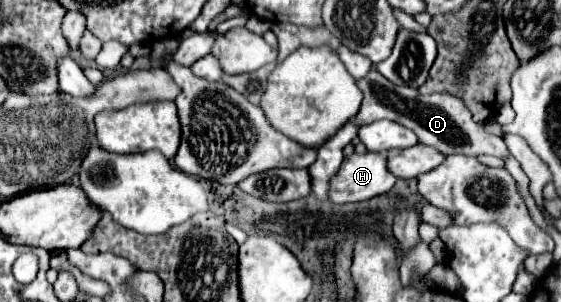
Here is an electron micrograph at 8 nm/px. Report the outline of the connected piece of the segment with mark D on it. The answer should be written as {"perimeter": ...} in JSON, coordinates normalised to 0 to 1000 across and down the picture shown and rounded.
{"perimeter":[[[667,222],[656,235],[652,255],[638,262],[635,281],[649,315],[642,368],[635,374],[635,387],[627,387],[627,401],[638,407],[638,421],[656,414],[674,394],[695,394],[695,401],[706,401],[706,407],[734,427],[749,474],[774,487],[791,513],[824,507],[824,513],[845,513],[845,520],[852,520],[852,513],[898,520],[906,507],[906,487],[898,480],[898,467],[888,454],[870,454],[863,421],[841,394],[841,381],[834,374],[834,354],[824,341],[824,328],[813,328],[809,315],[799,315],[799,308],[752,315],[752,308],[745,308],[745,295],[724,288],[724,281],[709,288],[709,281],[695,275],[684,248],[677,248]]]}

